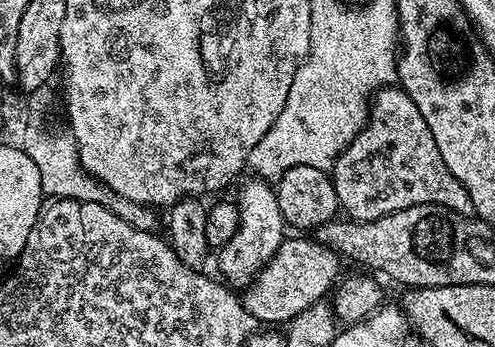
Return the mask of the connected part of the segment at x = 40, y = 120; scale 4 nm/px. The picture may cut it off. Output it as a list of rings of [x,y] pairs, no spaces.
[[[50,84],[42,85],[27,93],[26,98],[26,122],[22,132],[21,147],[26,150],[30,160],[37,165],[38,176],[41,177],[42,190],[45,197],[49,199],[76,199],[83,202],[100,204],[110,211],[120,220],[126,220],[131,227],[139,231],[157,233],[159,226],[161,229],[162,220],[153,207],[142,205],[140,202],[130,201],[126,196],[121,196],[114,192],[112,188],[107,188],[96,178],[90,177],[82,168],[80,157],[77,152],[77,142],[70,132],[56,130],[52,132],[48,126],[46,116],[50,110],[54,98],[53,87]]]

